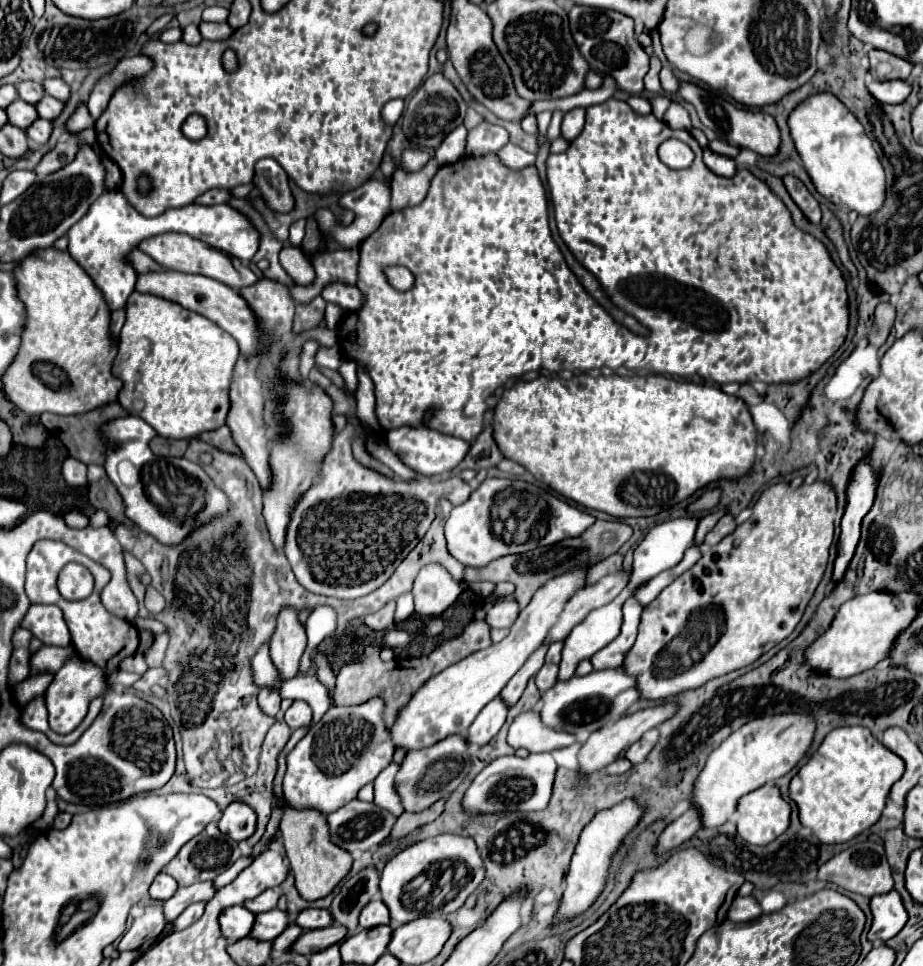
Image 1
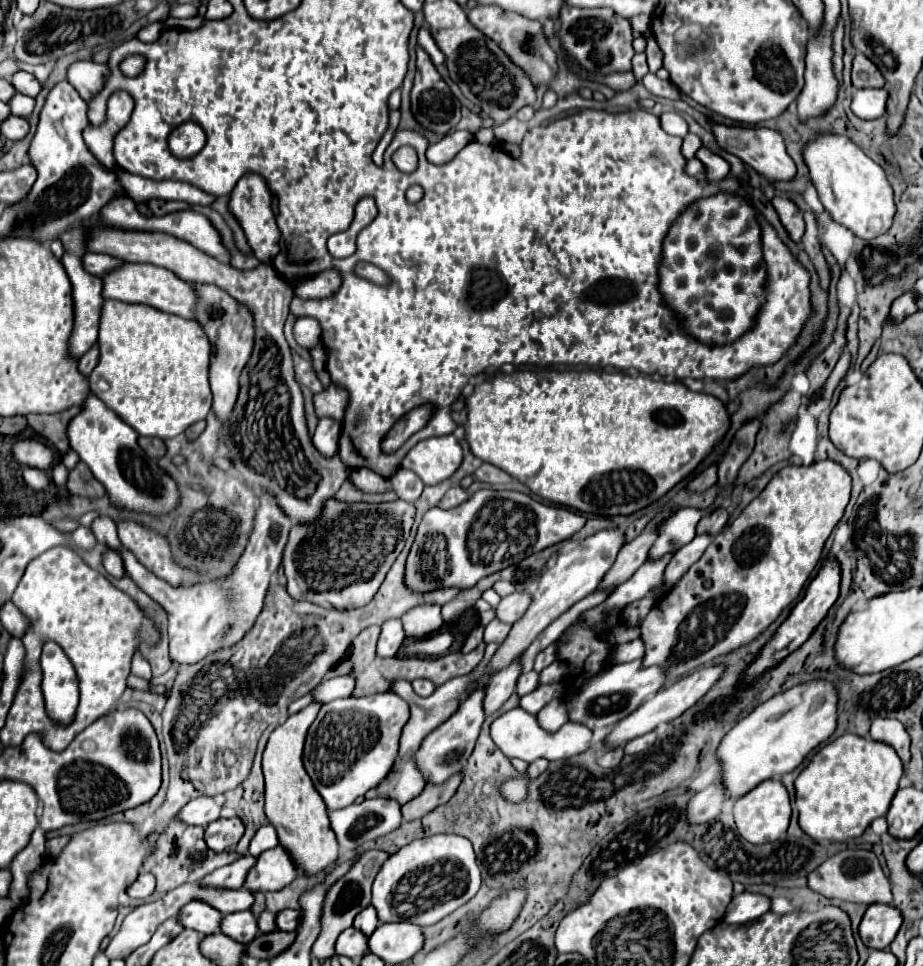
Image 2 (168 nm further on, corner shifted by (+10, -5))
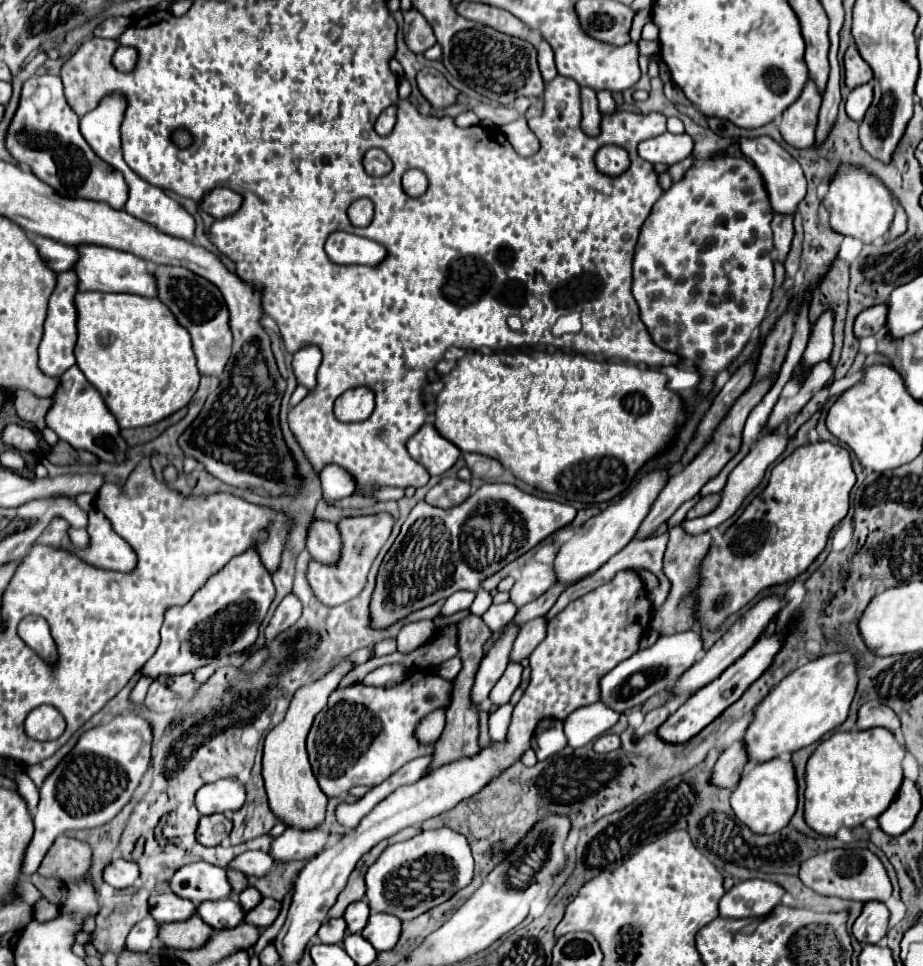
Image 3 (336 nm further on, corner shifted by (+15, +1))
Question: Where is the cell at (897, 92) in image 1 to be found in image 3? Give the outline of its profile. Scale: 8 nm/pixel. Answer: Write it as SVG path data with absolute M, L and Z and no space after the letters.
M865 84L865 86L857 86L855 90L849 92L847 96L847 102L845 102L845 110L847 114L853 118L853 120L861 120L869 108L873 100L873 86L871 84Z

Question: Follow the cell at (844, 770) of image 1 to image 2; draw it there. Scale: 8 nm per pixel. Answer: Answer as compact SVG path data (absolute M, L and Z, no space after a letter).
M846 734L820 748L794 782L798 824L814 840L844 842L858 838L870 822L888 812L904 766L898 754L874 740Z

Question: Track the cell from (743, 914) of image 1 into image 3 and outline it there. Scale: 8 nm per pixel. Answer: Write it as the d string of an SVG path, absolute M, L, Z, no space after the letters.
M759 878L745 880L723 894L719 914L721 918L763 918L781 904L783 894L785 888L775 882Z

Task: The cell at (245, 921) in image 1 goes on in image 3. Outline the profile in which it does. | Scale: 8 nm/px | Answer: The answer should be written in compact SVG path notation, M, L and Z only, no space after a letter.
M163 892L163 894L153 894L149 898L149 914L159 922L179 922L179 920L187 920L191 914L195 914L195 904L179 898L173 892Z

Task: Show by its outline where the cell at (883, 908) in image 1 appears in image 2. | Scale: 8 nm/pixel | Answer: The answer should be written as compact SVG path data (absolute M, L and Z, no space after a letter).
M870 904L860 922L860 938L868 948L884 950L898 934L900 924L902 924L902 914L896 910L896 906Z

